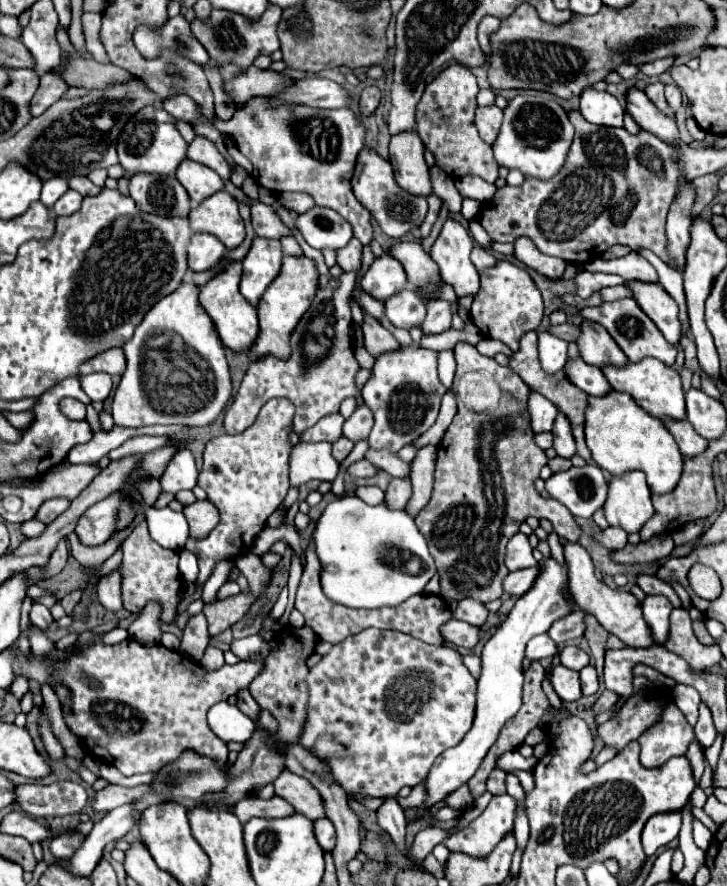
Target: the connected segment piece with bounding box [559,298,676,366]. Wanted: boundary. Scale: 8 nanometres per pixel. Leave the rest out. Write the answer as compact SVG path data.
M632 298L606 302L598 308L586 308L586 310L579 310L575 306L565 304L560 304L559 308L568 315L592 318L592 320L600 322L610 332L610 336L616 340L616 344L622 348L622 352L628 356L630 362L640 362L642 358L652 356L652 358L658 358L660 362L664 362L666 366L672 366L676 360L676 348L666 342L666 338L660 334L660 330L656 330L656 324L642 312L642 308L638 308L638 304Z

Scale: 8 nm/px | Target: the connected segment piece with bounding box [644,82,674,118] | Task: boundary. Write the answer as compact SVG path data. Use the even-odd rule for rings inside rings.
M662 82L648 84L644 92L646 92L646 96L656 104L656 108L660 108L666 116L674 118L674 112L672 112L672 108L668 106L668 102L666 102L666 98L664 98L664 84L662 84Z

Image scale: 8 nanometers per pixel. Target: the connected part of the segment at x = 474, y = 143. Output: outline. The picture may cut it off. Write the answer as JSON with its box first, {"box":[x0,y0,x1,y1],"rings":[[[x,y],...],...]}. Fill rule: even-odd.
{"box":[416,64,498,182],"rings":[[[452,64],[442,70],[424,90],[422,100],[416,108],[416,132],[424,140],[424,146],[434,154],[436,166],[448,176],[460,178],[464,174],[476,174],[486,182],[496,182],[498,164],[494,160],[492,148],[480,138],[474,112],[476,112],[478,84],[474,74],[460,64]]]}

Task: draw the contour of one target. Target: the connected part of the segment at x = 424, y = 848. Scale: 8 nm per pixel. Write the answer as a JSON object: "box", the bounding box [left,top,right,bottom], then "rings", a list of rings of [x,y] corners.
{"box":[410,826,448,860],"rings":[[[432,826],[432,828],[426,828],[426,830],[418,832],[418,836],[416,836],[416,840],[414,840],[412,848],[410,848],[412,856],[416,856],[418,860],[424,860],[434,850],[436,844],[444,842],[446,836],[448,836],[448,830],[438,828],[438,826]]]}

